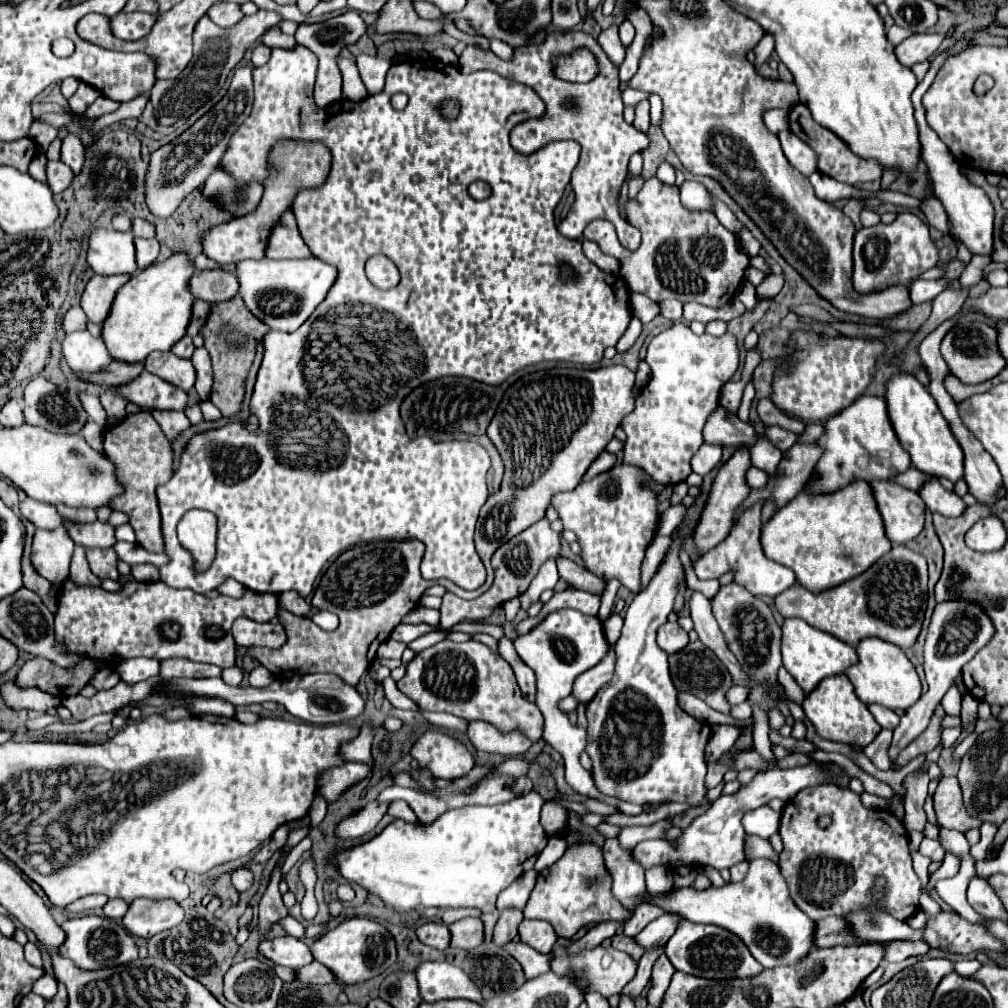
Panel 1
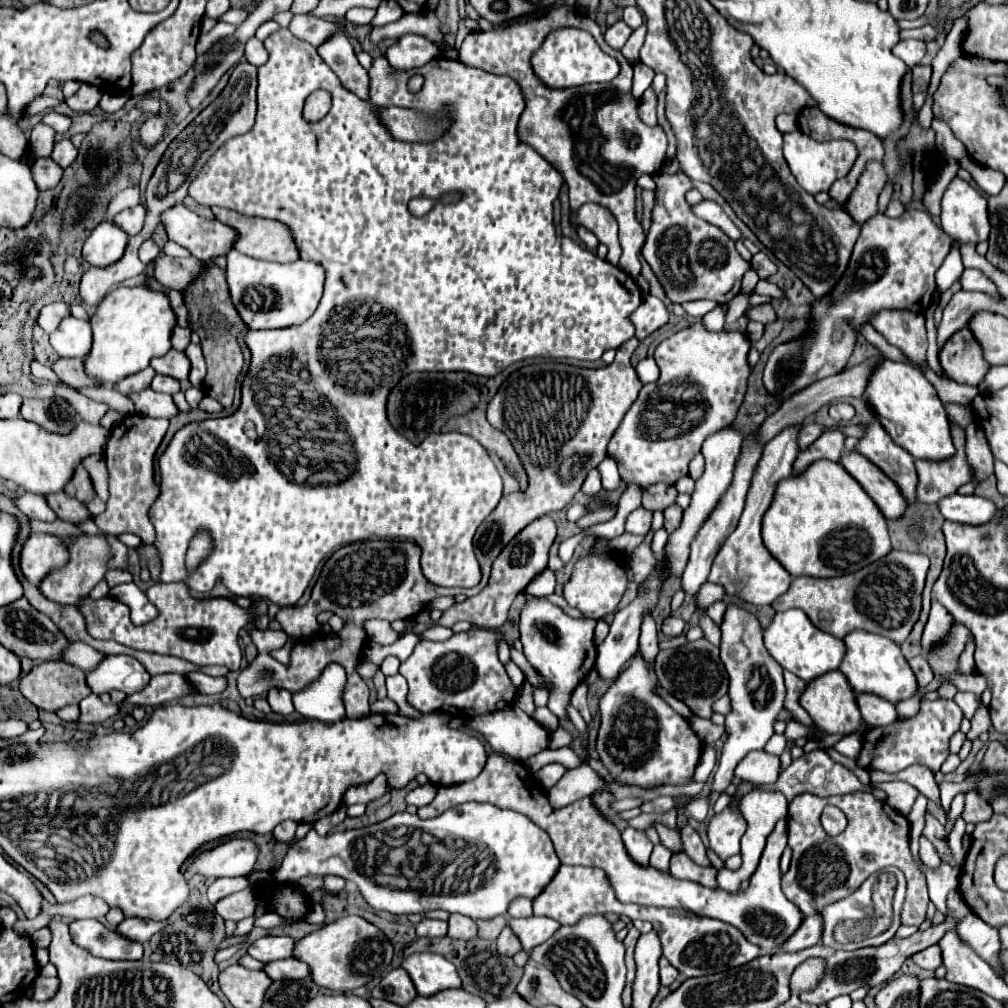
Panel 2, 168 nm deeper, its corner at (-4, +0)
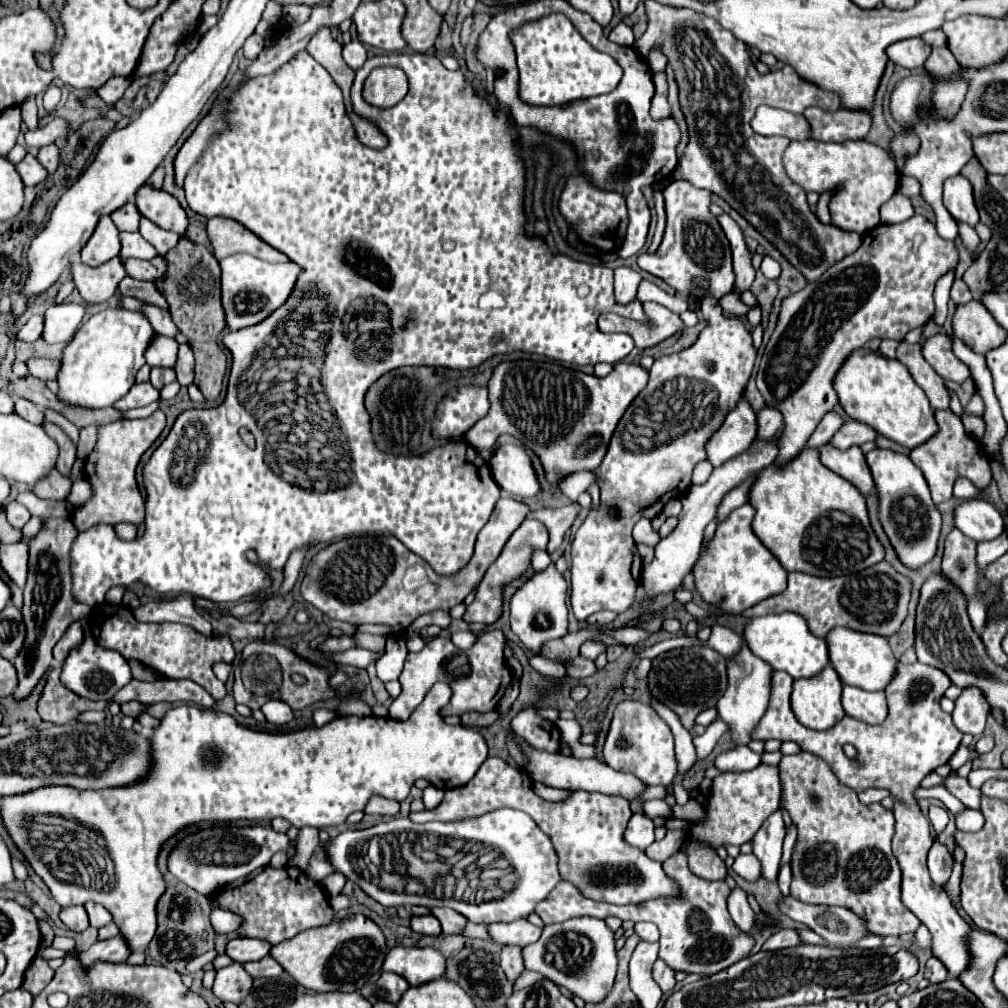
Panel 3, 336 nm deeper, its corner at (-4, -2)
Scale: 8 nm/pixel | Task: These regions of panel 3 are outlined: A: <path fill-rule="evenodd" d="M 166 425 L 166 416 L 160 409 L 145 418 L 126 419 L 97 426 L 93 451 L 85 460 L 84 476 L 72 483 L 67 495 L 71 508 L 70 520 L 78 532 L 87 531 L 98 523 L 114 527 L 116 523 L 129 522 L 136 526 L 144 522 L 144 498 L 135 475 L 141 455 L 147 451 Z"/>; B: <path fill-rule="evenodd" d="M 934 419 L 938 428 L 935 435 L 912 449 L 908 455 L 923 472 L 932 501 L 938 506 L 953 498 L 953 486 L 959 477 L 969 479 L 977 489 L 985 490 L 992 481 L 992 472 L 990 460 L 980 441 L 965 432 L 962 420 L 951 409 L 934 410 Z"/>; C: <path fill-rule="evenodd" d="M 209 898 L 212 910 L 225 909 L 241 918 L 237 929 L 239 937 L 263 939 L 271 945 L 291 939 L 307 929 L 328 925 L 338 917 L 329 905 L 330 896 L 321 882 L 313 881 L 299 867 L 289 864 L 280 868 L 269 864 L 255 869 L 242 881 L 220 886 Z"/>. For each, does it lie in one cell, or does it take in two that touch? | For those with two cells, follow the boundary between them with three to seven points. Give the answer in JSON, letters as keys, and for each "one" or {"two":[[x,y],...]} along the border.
{"A":{"two":[[84,474],[86,481],[91,487],[91,495],[82,503],[70,507]]},"B":"one","C":"one"}

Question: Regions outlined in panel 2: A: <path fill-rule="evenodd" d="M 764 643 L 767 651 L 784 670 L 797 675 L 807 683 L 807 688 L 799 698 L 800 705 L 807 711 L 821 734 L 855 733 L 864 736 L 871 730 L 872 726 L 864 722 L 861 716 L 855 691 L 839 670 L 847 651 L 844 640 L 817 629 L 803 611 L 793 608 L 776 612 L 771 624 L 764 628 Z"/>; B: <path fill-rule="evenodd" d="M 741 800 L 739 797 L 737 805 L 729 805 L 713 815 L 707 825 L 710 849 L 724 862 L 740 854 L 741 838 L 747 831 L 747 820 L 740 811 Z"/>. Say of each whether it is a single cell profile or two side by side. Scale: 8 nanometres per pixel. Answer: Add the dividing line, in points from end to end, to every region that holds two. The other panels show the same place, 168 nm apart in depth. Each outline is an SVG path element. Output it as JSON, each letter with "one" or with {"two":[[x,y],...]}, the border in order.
{"A":{"two":[[838,670],[830,670],[807,683]]},"B":"one"}

